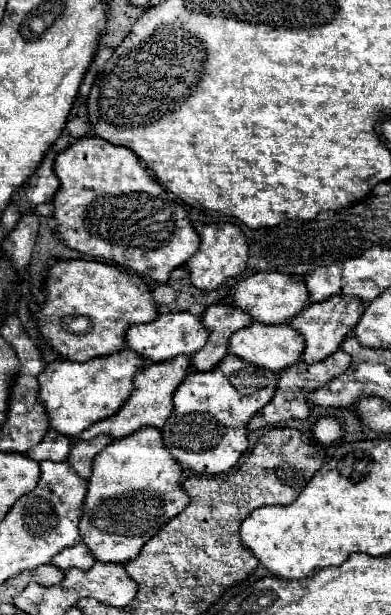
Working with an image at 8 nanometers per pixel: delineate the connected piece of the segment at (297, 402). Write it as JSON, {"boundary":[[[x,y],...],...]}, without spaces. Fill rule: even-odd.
{"boundary":[[[338,349],[334,355],[326,357],[324,361],[320,363],[296,363],[294,367],[288,367],[284,373],[280,373],[280,385],[278,385],[278,391],[274,395],[274,399],[258,413],[250,419],[248,423],[248,431],[256,431],[256,429],[262,429],[266,425],[272,425],[272,423],[280,423],[280,421],[288,421],[288,419],[306,419],[310,415],[310,403],[308,403],[308,393],[316,391],[316,389],[322,389],[328,385],[328,381],[332,381],[334,377],[342,375],[348,371],[352,363],[352,357],[348,353],[344,353],[342,349]]]}

